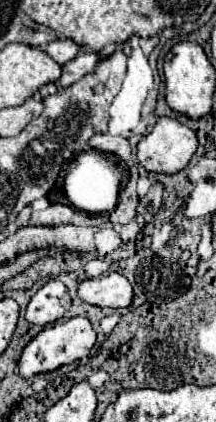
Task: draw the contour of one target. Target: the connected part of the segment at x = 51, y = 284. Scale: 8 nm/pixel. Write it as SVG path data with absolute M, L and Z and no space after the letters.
M50 279L38 293L30 299L26 307L26 319L34 325L50 325L64 317L64 313L70 309L72 301L68 295L68 289L62 281Z

